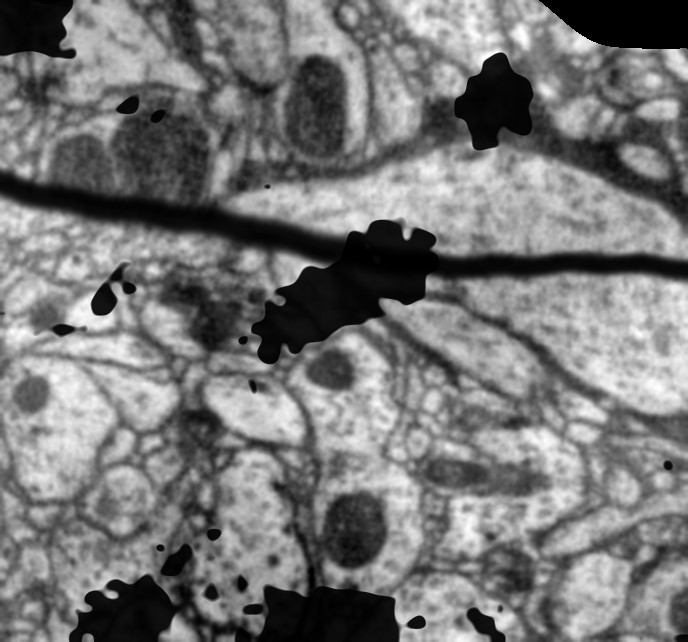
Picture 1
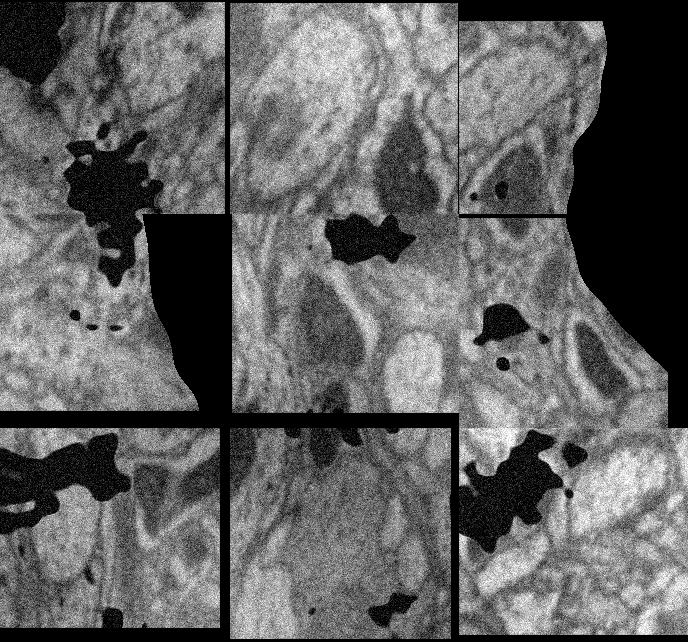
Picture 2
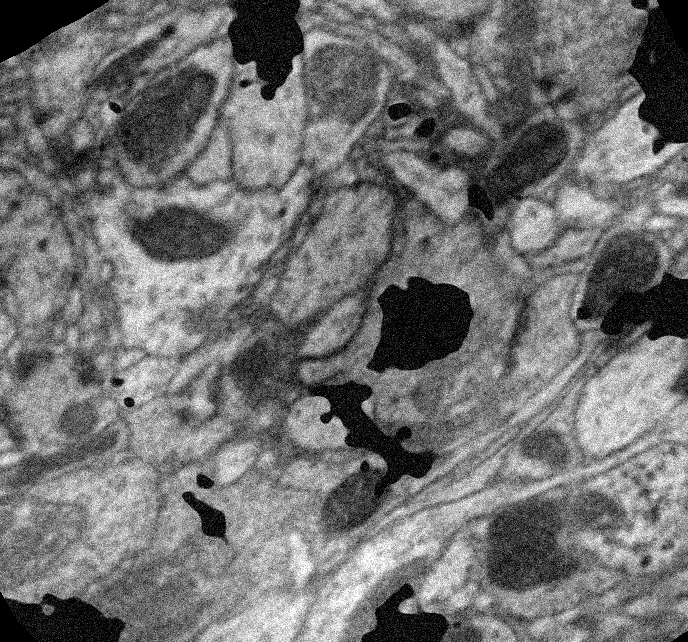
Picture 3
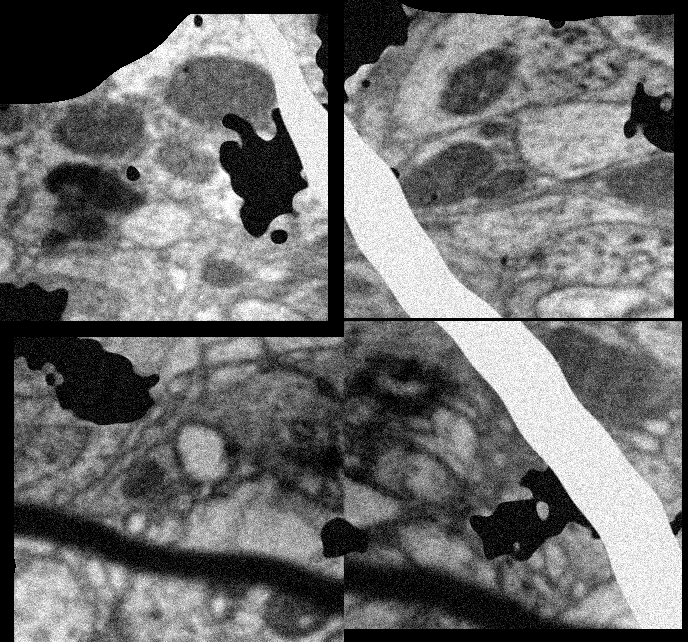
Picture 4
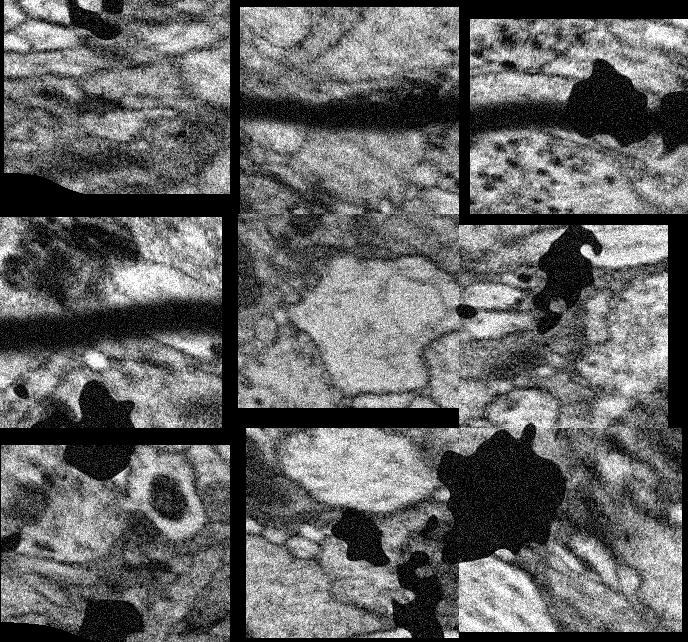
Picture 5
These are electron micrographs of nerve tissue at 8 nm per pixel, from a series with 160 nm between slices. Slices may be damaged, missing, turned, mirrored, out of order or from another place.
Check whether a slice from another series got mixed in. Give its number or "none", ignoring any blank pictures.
1

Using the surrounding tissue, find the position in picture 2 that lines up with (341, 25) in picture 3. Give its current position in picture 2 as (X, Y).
(478, 413)

